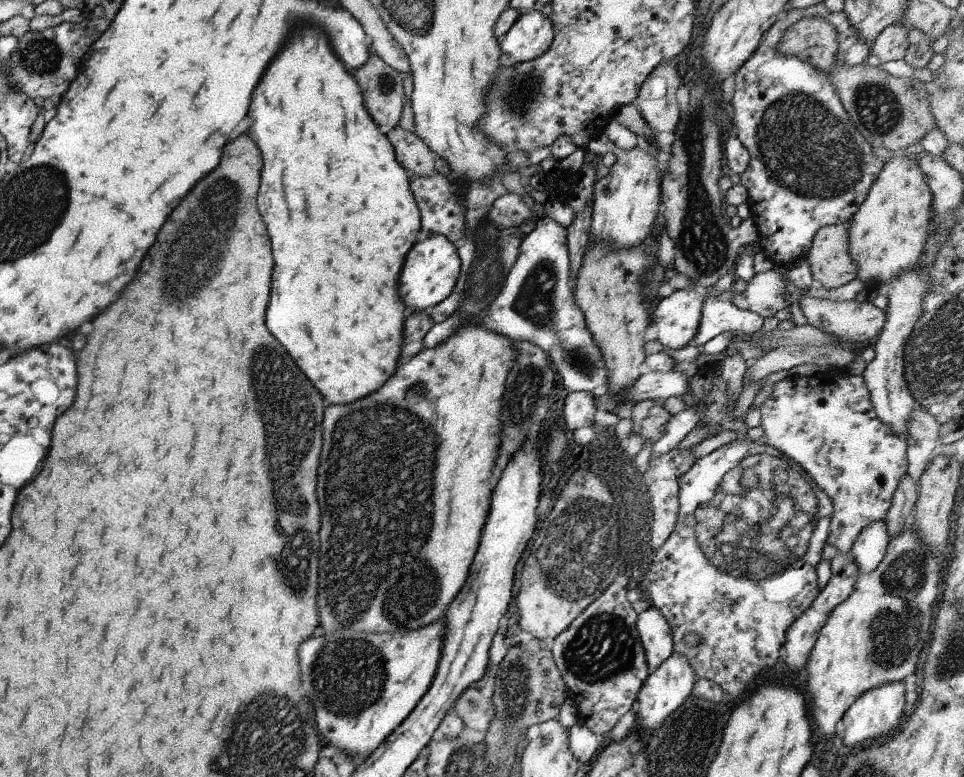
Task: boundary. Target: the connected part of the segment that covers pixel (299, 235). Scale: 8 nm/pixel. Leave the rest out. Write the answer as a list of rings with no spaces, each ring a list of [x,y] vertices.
[[[305,28],[305,40],[303,32],[297,32],[285,48],[271,60],[271,64],[265,68],[261,80],[257,82],[251,104],[249,104],[249,136],[263,152],[263,174],[261,184],[257,192],[257,210],[261,212],[273,246],[273,272],[271,272],[271,292],[269,292],[269,304],[265,312],[265,326],[267,330],[277,338],[277,342],[289,352],[289,356],[295,360],[295,364],[301,368],[301,372],[309,378],[309,382],[317,388],[317,392],[323,396],[327,404],[349,404],[355,402],[383,386],[383,382],[391,377],[399,366],[399,350],[401,350],[401,334],[403,333],[403,302],[397,294],[397,278],[403,264],[405,254],[413,247],[415,236],[420,231],[420,216],[417,204],[409,190],[409,175],[395,160],[393,146],[389,144],[386,134],[378,130],[373,118],[367,115],[363,106],[363,96],[359,92],[359,84],[353,80],[353,76],[343,70],[343,66],[337,62],[337,58],[331,54],[329,44],[325,36],[315,28]]]

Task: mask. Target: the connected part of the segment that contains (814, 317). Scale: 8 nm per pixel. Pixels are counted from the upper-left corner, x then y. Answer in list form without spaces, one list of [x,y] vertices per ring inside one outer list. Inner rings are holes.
[[[798,293],[799,307],[807,324],[813,326],[815,330],[821,330],[825,334],[833,334],[839,338],[840,343],[855,343],[872,341],[879,335],[883,322],[885,322],[885,313],[879,308],[875,308],[873,304],[861,303],[852,299],[844,302],[833,302],[833,300],[819,300],[817,298],[809,298]]]

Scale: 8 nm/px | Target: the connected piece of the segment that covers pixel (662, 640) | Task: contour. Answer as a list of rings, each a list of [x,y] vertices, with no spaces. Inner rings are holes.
[[[651,607],[636,616],[635,630],[645,654],[645,666],[649,673],[653,672],[673,651],[669,624]]]

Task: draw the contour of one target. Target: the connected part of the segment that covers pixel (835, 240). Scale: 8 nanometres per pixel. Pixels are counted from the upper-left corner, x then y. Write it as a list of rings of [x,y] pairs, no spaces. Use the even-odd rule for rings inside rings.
[[[847,224],[825,226],[814,236],[806,256],[814,285],[838,288],[856,278],[857,266],[847,252]]]

